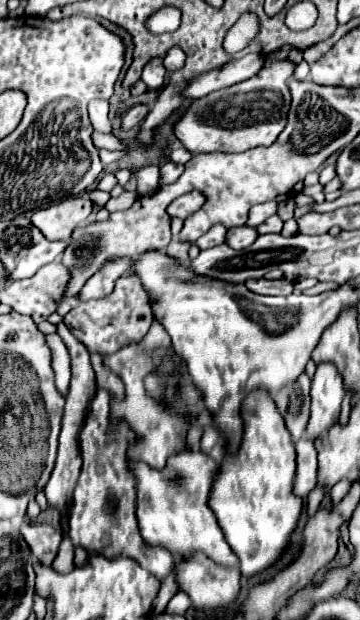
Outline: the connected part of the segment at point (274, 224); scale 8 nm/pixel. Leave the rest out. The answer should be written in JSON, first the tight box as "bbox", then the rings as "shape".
{"bbox":[257,215,283,235],"shape":[[[273,215],[273,217],[269,217],[265,223],[261,223],[259,227],[257,227],[257,231],[263,235],[263,233],[281,233],[281,227],[283,227],[283,221],[277,217],[277,215]]]}

